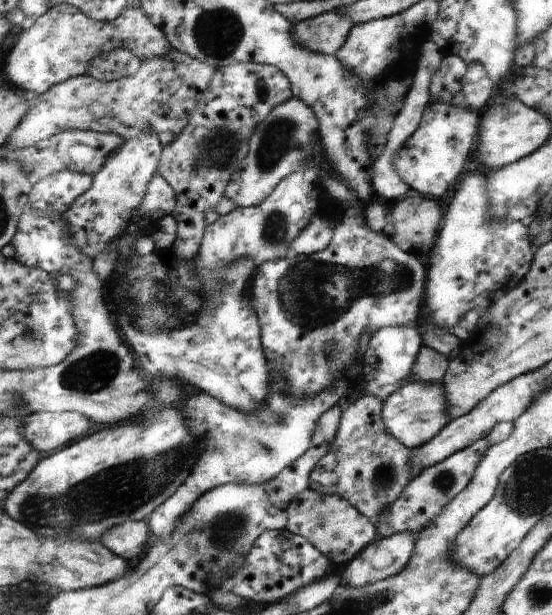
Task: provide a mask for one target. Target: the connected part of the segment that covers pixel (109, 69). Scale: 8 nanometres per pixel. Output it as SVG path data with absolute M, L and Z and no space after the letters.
M119 47L118 50L109 51L101 54L87 71L93 79L99 79L105 82L123 79L129 75L137 75L142 69L142 60L129 51L126 47Z

